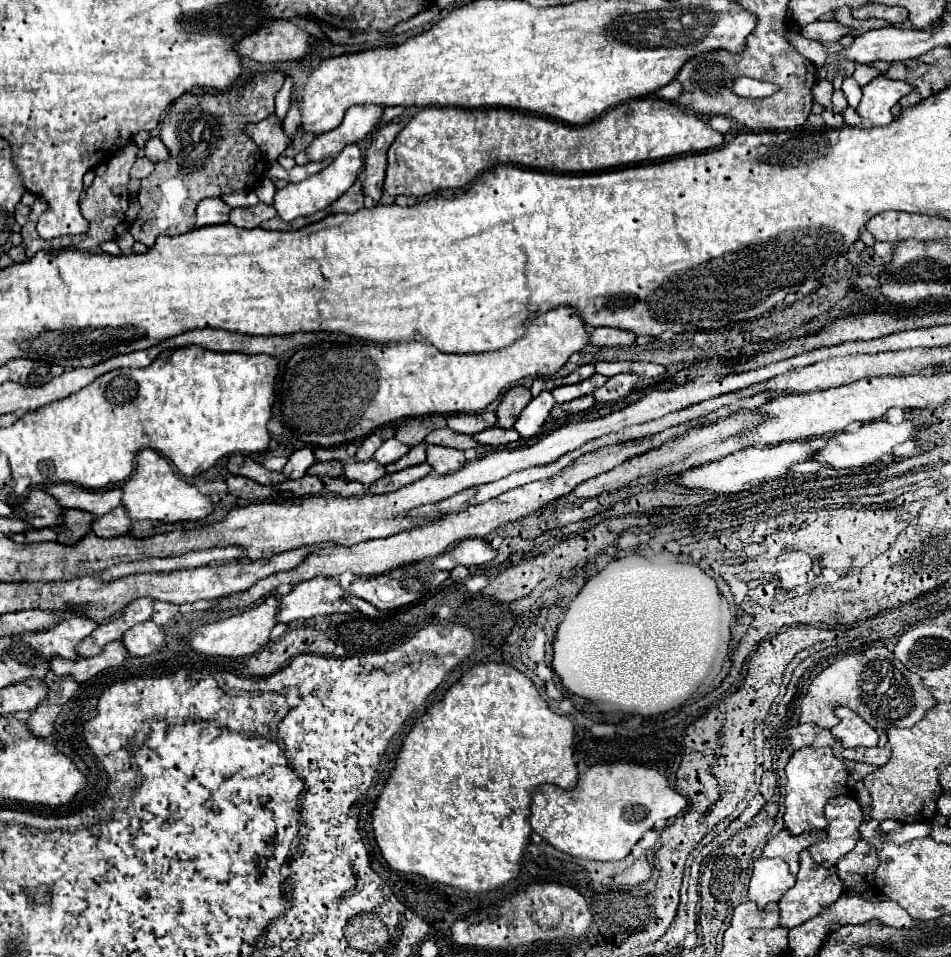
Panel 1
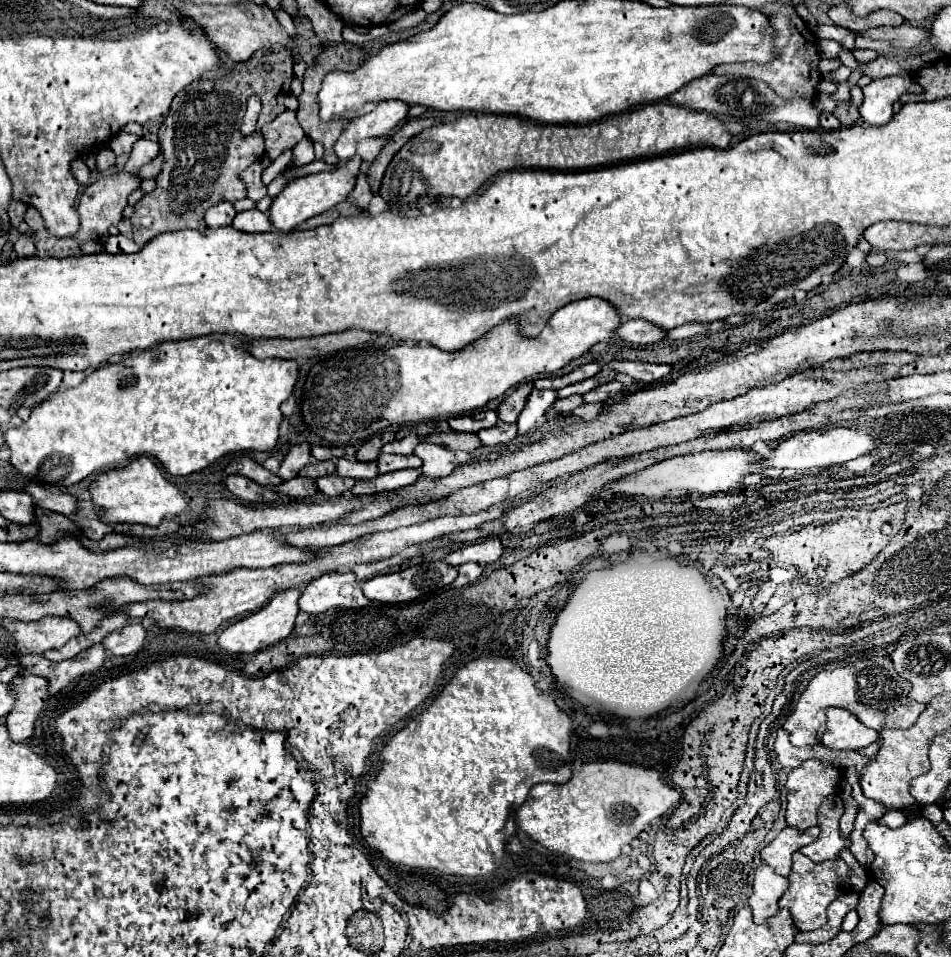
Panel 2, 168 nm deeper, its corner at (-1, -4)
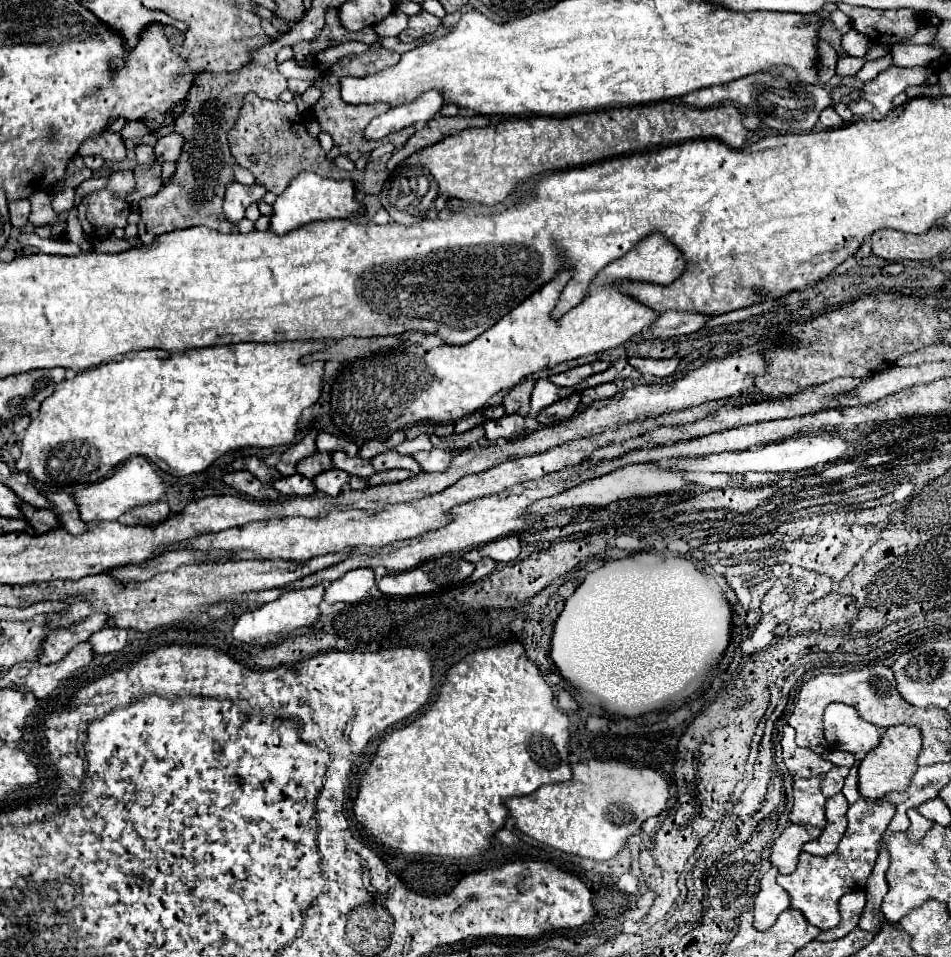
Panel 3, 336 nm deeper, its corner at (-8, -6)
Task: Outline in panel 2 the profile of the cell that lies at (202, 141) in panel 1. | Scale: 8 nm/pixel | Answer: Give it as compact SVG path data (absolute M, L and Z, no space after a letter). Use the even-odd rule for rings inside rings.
M291 39L291 49L271 49L271 53L255 53L255 57L251 57L245 63L237 63L223 79L219 81L209 81L209 79L199 79L193 81L191 85L187 85L171 103L169 115L165 117L161 129L159 129L159 145L165 153L165 163L161 173L157 175L157 189L149 195L143 197L143 201L139 201L133 209L131 215L131 223L133 223L133 241L143 247L149 239L153 239L159 233L167 233L167 231L179 231L179 229L197 229L203 231L207 229L205 221L203 221L203 213L213 207L215 203L221 201L237 201L237 199L245 199L247 189L239 179L241 169L249 167L251 163L255 163L263 153L265 153L265 141L261 135L261 127L269 121L273 121L279 111L283 113L283 99L289 93L291 87L291 79L293 79L293 49L297 47L297 43ZM265 63L273 63L273 71L265 71L263 65ZM251 95L259 95L263 101L263 109L259 115L259 123L257 123L257 131L249 137L241 137L239 133L239 125L241 119L245 115L245 103Z

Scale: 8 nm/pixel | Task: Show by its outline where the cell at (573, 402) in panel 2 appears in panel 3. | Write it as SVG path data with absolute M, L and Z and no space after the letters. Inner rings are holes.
M572 393L570 397L550 405L548 409L544 409L536 419L540 425L550 425L550 423L558 423L558 421L564 421L568 417L574 415L574 411L578 409L580 405L580 393Z

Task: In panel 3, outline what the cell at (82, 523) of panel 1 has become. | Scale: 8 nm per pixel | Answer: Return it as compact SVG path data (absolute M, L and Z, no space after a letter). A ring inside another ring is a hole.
M22 503L22 513L24 513L24 519L30 523L30 527L34 529L36 535L42 535L42 533L48 533L50 529L62 527L62 523L54 511L34 509L28 503Z

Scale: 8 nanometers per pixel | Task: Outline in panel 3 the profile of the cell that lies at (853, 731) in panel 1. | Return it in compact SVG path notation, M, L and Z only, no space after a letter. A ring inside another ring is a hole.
M830 703L824 711L824 737L840 751L866 755L880 743L882 729L864 721L854 707Z

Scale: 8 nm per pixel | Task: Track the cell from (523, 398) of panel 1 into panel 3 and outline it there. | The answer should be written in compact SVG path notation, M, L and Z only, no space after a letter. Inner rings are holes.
M526 377L522 383L518 383L518 387L514 387L514 391L510 391L504 397L504 409L508 415L522 415L528 417L528 409L530 409L530 395L534 389L534 379Z

